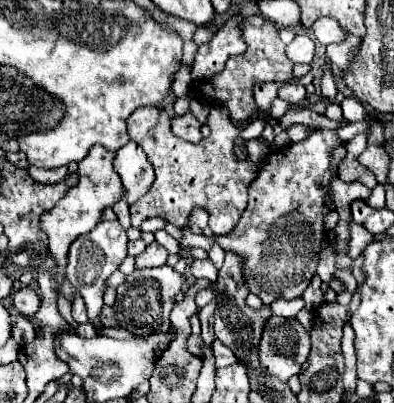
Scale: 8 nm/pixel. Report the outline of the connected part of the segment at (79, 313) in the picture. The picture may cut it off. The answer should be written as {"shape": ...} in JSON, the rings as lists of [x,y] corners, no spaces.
{"shape":[[[76,294],[76,296],[74,296],[74,300],[72,300],[72,318],[74,318],[78,324],[86,324],[86,322],[88,322],[86,306],[84,306],[84,302],[82,302],[80,294]]]}

